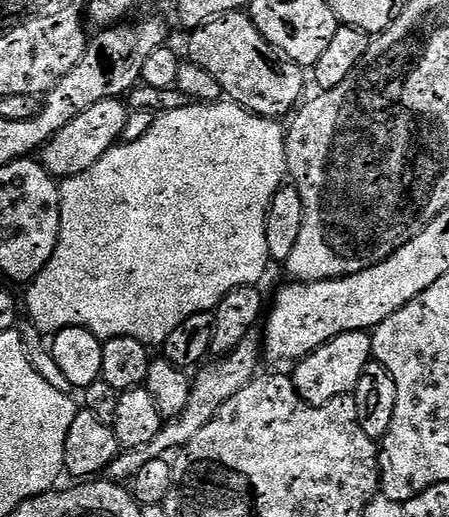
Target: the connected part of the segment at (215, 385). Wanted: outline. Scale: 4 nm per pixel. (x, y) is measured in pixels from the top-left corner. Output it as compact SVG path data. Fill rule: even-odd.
M256 334L248 335L243 341L239 341L239 345L235 345L235 349L230 355L217 357L212 361L206 362L192 376L193 388L187 409L183 409L183 413L179 413L179 417L168 420L155 437L155 441L134 451L122 450L121 454L115 457L115 461L111 461L107 472L110 480L132 480L133 475L139 473L139 469L143 469L143 465L147 461L168 456L170 454L168 451L176 452L178 449L186 447L191 441L191 437L195 437L195 433L199 433L199 429L203 429L203 425L207 425L207 421L211 421L215 417L215 413L223 404L231 401L231 397L235 397L235 393L239 393L239 389L243 389L251 380L257 378L259 374L257 366L263 363L262 340Z

